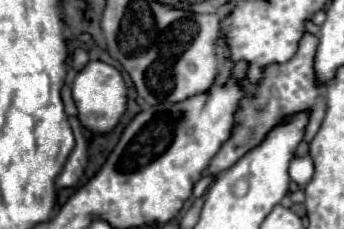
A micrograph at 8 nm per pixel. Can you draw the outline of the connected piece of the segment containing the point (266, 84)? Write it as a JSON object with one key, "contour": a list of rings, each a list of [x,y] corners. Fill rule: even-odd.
{"contour":[[[306,32],[294,58],[290,62],[274,64],[274,66],[266,68],[266,74],[264,74],[264,80],[260,86],[248,86],[246,82],[242,82],[248,96],[242,100],[242,106],[238,108],[238,118],[236,118],[238,124],[234,128],[234,134],[228,138],[228,142],[224,142],[222,150],[212,158],[212,162],[208,166],[210,176],[216,176],[218,172],[230,168],[238,158],[242,158],[242,154],[246,154],[250,148],[258,146],[258,142],[262,142],[262,138],[270,132],[270,126],[274,126],[274,122],[282,122],[282,114],[290,114],[290,110],[302,110],[302,106],[314,106],[314,118],[310,118],[310,126],[306,128],[306,142],[310,142],[314,138],[314,134],[318,132],[320,122],[324,118],[324,110],[326,110],[324,90],[322,90],[322,94],[318,94],[318,90],[314,90],[314,70],[310,70],[310,66],[314,62],[314,46],[318,46],[318,38],[314,34]]]}

